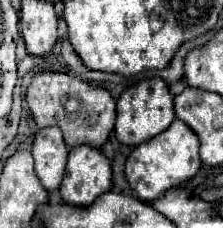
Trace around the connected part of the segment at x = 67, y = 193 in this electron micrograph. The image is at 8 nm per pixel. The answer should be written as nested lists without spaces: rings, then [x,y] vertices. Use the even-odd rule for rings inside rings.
[[[78,146],[70,150],[66,176],[60,186],[60,198],[64,204],[86,208],[100,194],[110,192],[112,172],[108,158],[90,146]]]

